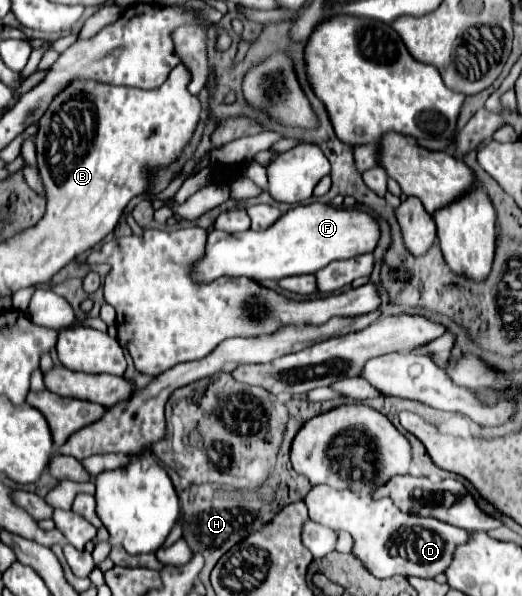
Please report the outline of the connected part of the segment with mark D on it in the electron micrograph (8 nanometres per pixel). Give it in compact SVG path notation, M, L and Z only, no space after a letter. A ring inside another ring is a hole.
M315 486L303 500L309 508L309 518L333 528L347 530L353 536L351 554L375 576L375 578L391 578L395 574L401 576L419 576L419 578L435 578L445 572L445 568L453 560L453 550L467 542L469 534L463 528L455 528L451 524L437 522L435 518L423 518L417 514L401 512L391 498L375 500L371 494L355 494L351 490L333 490L329 486ZM407 530L413 530L413 538L407 538ZM393 532L405 532L401 544L395 546Z

